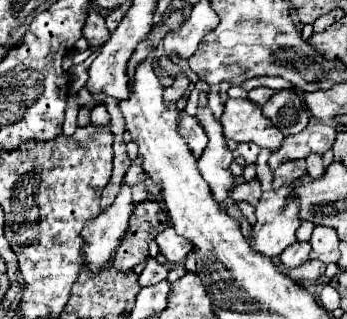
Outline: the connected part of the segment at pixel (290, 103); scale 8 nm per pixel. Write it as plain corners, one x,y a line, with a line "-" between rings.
289,89
275,93
261,107
261,111
285,137
301,133
309,123
309,111
303,103
303,97

